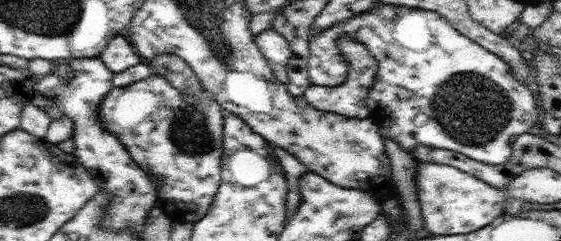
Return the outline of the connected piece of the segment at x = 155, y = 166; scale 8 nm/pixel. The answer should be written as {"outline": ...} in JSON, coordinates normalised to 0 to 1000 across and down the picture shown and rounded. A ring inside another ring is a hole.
{"outline":[[[271,303],[258,332],[246,332],[221,361],[201,361],[185,398],[173,485],[182,490],[182,531],[201,552],[235,664],[266,726],[282,739],[278,759],[280,851],[307,925],[351,925],[373,880],[381,805],[392,776],[394,656],[398,622],[399,456],[362,361],[349,402],[314,378],[289,320]]]}

